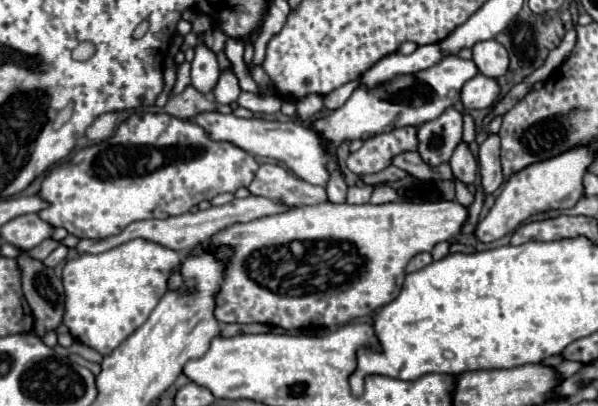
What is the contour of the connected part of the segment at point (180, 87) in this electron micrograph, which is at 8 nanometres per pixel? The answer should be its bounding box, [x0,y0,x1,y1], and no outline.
[171,62,191,94]

